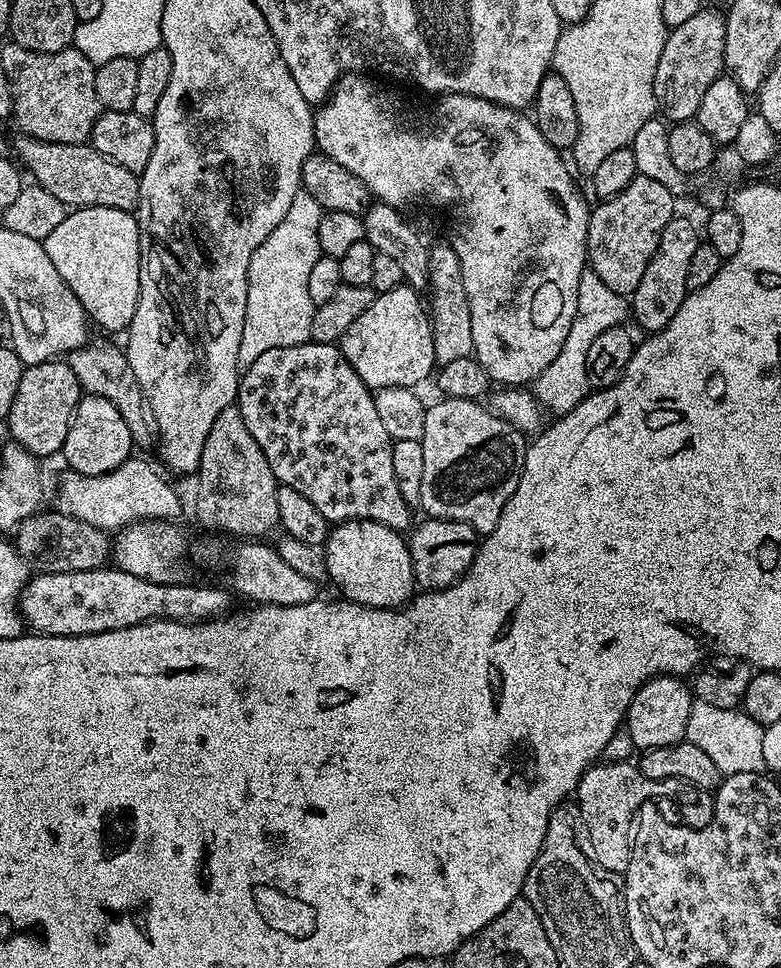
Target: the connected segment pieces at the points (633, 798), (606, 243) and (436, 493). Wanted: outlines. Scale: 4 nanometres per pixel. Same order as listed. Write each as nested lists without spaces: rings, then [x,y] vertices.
[[[597,762],[587,768],[574,793],[575,803],[580,805],[580,824],[586,837],[586,851],[597,869],[613,874],[622,874],[630,866],[632,837],[638,813],[643,804],[649,803],[652,796],[665,796],[680,807],[679,819],[689,828],[704,828],[716,818],[716,798],[709,789],[685,784],[683,780],[651,780],[640,773],[639,767],[632,762]]]
[[[636,175],[618,194],[609,196],[599,201],[600,205],[591,209],[588,217],[588,263],[587,267],[610,290],[614,290],[619,296],[631,297],[634,290],[638,290],[638,282],[642,282],[642,274],[646,274],[646,266],[650,266],[650,258],[654,258],[654,250],[658,250],[658,238],[662,238],[662,230],[677,215],[677,197],[662,182],[654,182],[654,178],[646,178]]]
[[[440,398],[437,404],[429,403],[426,414],[426,430],[422,430],[419,440],[422,446],[422,494],[419,507],[425,508],[429,517],[438,520],[466,522],[478,534],[487,534],[498,526],[502,506],[514,494],[524,469],[524,455],[529,441],[525,433],[519,432],[510,422],[506,422],[485,406],[480,400],[453,400]]]

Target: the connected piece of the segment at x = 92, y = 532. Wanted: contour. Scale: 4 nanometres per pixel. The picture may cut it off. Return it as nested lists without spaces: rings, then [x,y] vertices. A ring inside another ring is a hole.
[[[41,510],[26,518],[14,533],[16,553],[40,572],[77,572],[103,568],[110,560],[110,536],[105,529],[90,526],[59,510]]]

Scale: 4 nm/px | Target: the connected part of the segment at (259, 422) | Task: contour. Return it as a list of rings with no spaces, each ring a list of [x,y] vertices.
[[[309,342],[298,346],[282,346],[274,350],[266,350],[266,354],[254,358],[252,365],[243,369],[240,377],[240,390],[236,394],[236,404],[246,422],[246,430],[250,430],[250,434],[254,434],[254,442],[258,442],[262,454],[266,454],[266,462],[270,462],[270,470],[275,474],[277,481],[283,487],[298,490],[298,494],[303,494],[308,501],[314,502],[314,506],[318,506],[318,514],[322,514],[322,518],[326,518],[330,522],[373,520],[382,522],[401,534],[407,533],[413,527],[413,509],[402,498],[402,494],[398,494],[398,482],[394,478],[394,461],[392,459],[393,440],[390,438],[390,434],[386,434],[386,429],[378,415],[373,389],[366,387],[362,378],[358,378],[354,366],[350,366],[350,362],[346,362],[343,352],[336,344]]]

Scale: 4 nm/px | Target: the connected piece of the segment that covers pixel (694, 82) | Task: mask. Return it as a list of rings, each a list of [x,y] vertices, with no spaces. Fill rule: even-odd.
[[[702,10],[690,18],[690,22],[682,22],[682,26],[671,29],[662,46],[662,58],[658,58],[658,70],[654,74],[654,98],[656,107],[668,122],[688,122],[695,117],[702,106],[702,98],[714,82],[725,71],[724,51],[726,50],[726,26],[721,13]]]

